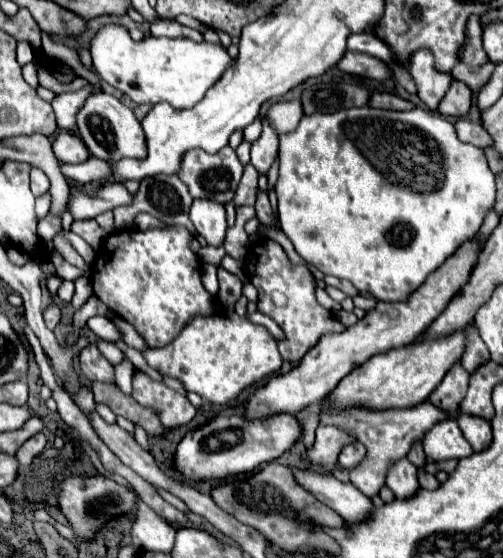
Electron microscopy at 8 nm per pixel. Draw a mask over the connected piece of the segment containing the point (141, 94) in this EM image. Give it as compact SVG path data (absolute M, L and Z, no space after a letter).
M104 26L92 40L92 64L98 74L112 84L114 88L128 94L136 104L158 104L168 102L172 108L192 108L198 100L204 98L206 90L220 80L220 76L232 68L234 58L220 44L210 42L192 42L188 38L144 38L142 42L134 42L128 38L128 30L124 26Z

